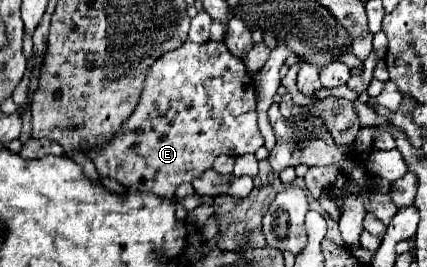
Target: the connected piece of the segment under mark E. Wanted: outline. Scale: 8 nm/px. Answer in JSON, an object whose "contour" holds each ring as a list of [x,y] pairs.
{"contour":[[[187,40],[187,42],[183,42],[177,50],[171,50],[171,52],[167,52],[167,54],[163,54],[163,56],[151,66],[151,70],[149,70],[149,74],[147,74],[147,80],[143,82],[141,100],[139,100],[137,108],[133,110],[133,114],[127,118],[125,126],[121,126],[121,128],[115,132],[115,136],[109,140],[109,144],[105,144],[105,146],[87,146],[87,154],[89,154],[89,158],[93,160],[93,164],[95,164],[97,172],[99,172],[99,176],[113,178],[113,180],[117,180],[117,182],[123,184],[123,186],[135,186],[135,188],[141,190],[141,192],[153,192],[153,194],[157,194],[157,196],[161,196],[161,198],[173,198],[175,188],[177,188],[179,184],[183,184],[183,182],[193,182],[195,178],[199,178],[203,172],[207,172],[207,170],[213,166],[213,160],[215,160],[217,156],[221,156],[221,154],[225,154],[225,156],[253,154],[253,152],[257,152],[257,148],[261,148],[261,146],[263,146],[263,136],[261,136],[261,132],[259,132],[259,128],[257,128],[255,82],[253,82],[253,78],[247,74],[245,66],[243,66],[243,60],[241,60],[241,58],[235,58],[235,56],[227,50],[225,42],[211,42],[211,40],[209,40],[209,42],[197,44],[197,42]]]}

